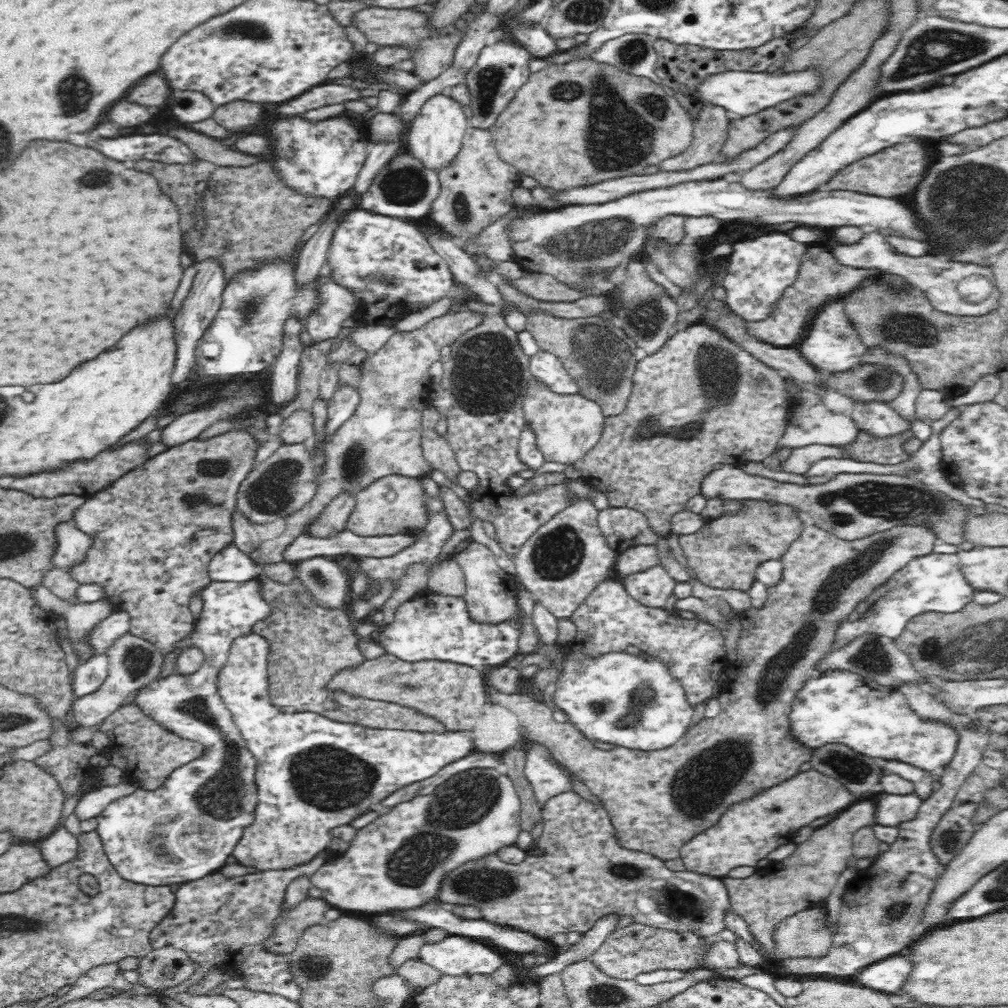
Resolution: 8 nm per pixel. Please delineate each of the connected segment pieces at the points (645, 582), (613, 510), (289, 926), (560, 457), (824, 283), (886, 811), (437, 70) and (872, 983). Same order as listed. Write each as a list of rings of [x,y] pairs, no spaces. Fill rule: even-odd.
[[[656,565],[634,574],[611,573],[611,577],[620,581],[634,600],[650,608],[662,608],[677,583],[664,567]]]
[[[610,507],[600,510],[597,523],[607,545],[615,550],[615,560],[628,548],[657,545],[664,539],[649,530],[649,522],[641,511],[628,507]]]
[[[308,898],[293,909],[286,910],[273,930],[272,938],[266,942],[266,950],[290,956],[296,950],[305,929],[310,925],[326,923],[324,916],[330,908],[334,907],[323,898]]]
[[[529,381],[523,403],[523,416],[536,436],[536,445],[544,455],[546,462],[574,465],[585,453],[596,446],[605,429],[605,418],[601,407],[587,400],[579,393],[576,395],[554,395],[549,387],[540,382]]]
[[[821,244],[818,248],[812,246],[808,250],[805,249],[805,252],[801,255],[801,265],[797,273],[797,279],[781,293],[781,299],[777,301],[773,313],[761,321],[745,321],[745,326],[752,336],[756,336],[762,342],[777,347],[796,346],[799,340],[806,335],[811,320],[824,303],[830,302],[832,299],[838,299],[838,296],[844,297],[844,294],[850,294],[854,288],[858,289],[862,282],[876,278],[880,271],[880,269],[844,266],[835,259],[833,254],[830,254],[830,250],[824,250],[824,246]]]
[[[880,794],[880,800],[875,804],[875,824],[897,826],[901,821],[911,821],[917,815],[922,803],[916,794],[906,796]]]
[[[366,7],[356,12],[351,18],[351,25],[362,31],[362,34],[368,39],[368,42],[383,46],[404,47],[410,52],[410,58],[416,66],[413,73],[422,80],[423,83],[430,82],[440,77],[443,72],[451,66],[454,59],[454,48],[459,47],[462,34],[454,28],[454,26],[445,25],[444,29],[434,29],[430,26],[430,19],[426,20],[426,16],[422,16],[420,12],[412,9],[389,9],[380,7]]]
[[[890,956],[865,966],[859,973],[858,982],[866,988],[874,988],[886,994],[898,994],[912,972],[912,964],[902,956]]]

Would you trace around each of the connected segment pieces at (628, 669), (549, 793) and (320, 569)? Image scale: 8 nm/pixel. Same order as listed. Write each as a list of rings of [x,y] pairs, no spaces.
[[[561,647],[561,653],[552,663],[558,668],[553,700],[567,712],[568,720],[586,738],[632,750],[660,750],[678,742],[696,721],[695,709],[688,703],[683,686],[671,676],[670,669],[658,657],[646,658],[624,652],[611,652],[604,653],[599,658],[589,658],[580,652],[566,653],[564,649]]]
[[[531,743],[525,757],[525,775],[540,806],[544,806],[552,798],[561,796],[564,792],[572,791],[570,774],[562,773],[550,759],[550,754],[551,752],[544,745]]]
[[[314,557],[295,564],[295,569],[301,586],[309,592],[309,598],[317,606],[348,610],[344,609],[344,604],[346,598],[350,598],[351,584],[338,561]]]

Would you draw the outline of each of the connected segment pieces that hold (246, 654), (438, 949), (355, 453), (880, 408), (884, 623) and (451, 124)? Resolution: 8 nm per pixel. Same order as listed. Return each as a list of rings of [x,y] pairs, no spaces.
[[[254,632],[239,636],[232,643],[232,648],[227,660],[225,661],[224,668],[220,669],[217,673],[217,694],[221,696],[225,707],[232,712],[232,718],[235,725],[239,728],[239,732],[243,736],[249,752],[254,755],[256,761],[255,785],[257,787],[258,804],[255,808],[255,819],[252,820],[252,824],[244,831],[244,836],[241,836],[242,840],[236,844],[234,848],[233,856],[237,862],[244,866],[252,866],[259,871],[268,871],[269,869],[295,869],[297,865],[306,865],[309,861],[313,860],[313,857],[318,857],[320,854],[330,854],[329,846],[334,838],[330,830],[337,826],[344,826],[351,824],[351,822],[362,816],[364,813],[372,810],[373,808],[379,808],[380,803],[384,798],[388,798],[390,794],[412,784],[413,782],[420,782],[434,776],[439,770],[442,770],[447,764],[452,764],[456,760],[460,760],[465,756],[468,756],[474,750],[471,740],[468,739],[466,732],[458,731],[447,733],[435,733],[435,732],[418,732],[418,731],[404,731],[388,728],[368,728],[352,723],[343,723],[340,721],[330,720],[328,717],[322,716],[315,712],[308,712],[304,710],[292,709],[288,712],[278,711],[278,707],[271,703],[269,697],[268,686],[268,654],[270,648],[268,641],[259,634]]]
[[[450,935],[434,944],[424,944],[420,950],[419,959],[433,966],[437,971],[450,976],[475,975],[476,973],[489,975],[505,963],[502,956],[496,954],[490,944],[458,935]]]
[[[466,308],[465,310],[462,310],[457,313],[446,313],[445,315],[442,315],[441,317],[434,318],[430,320],[427,324],[424,324],[423,326],[419,327],[417,330],[414,330],[412,332],[397,332],[394,333],[384,346],[381,346],[379,349],[376,350],[376,352],[372,353],[370,355],[370,358],[366,358],[363,360],[361,367],[362,367],[362,382],[359,383],[359,389],[358,394],[359,398],[361,399],[358,408],[356,408],[356,412],[354,412],[354,415],[351,418],[348,418],[346,422],[344,422],[335,432],[334,435],[330,437],[330,440],[328,441],[328,444],[325,444],[325,463],[320,465],[321,472],[318,473],[317,476],[317,489],[316,494],[313,496],[313,499],[309,501],[308,504],[304,505],[304,508],[301,508],[298,512],[292,513],[288,518],[286,518],[285,522],[285,532],[281,534],[280,538],[276,538],[274,540],[268,540],[264,541],[262,543],[262,547],[260,547],[256,554],[253,556],[254,563],[256,563],[256,566],[259,566],[259,568],[262,568],[264,565],[267,564],[274,564],[279,563],[283,561],[283,553],[284,550],[288,547],[290,547],[290,544],[293,544],[295,542],[295,539],[297,537],[300,537],[303,533],[307,531],[307,527],[319,516],[319,514],[325,509],[325,507],[335,498],[335,496],[338,496],[342,494],[344,491],[349,491],[349,494],[355,494],[357,492],[360,492],[363,488],[366,488],[368,484],[371,482],[374,482],[374,480],[378,480],[380,478],[384,478],[384,476],[389,475],[401,475],[401,476],[408,476],[408,477],[418,477],[423,478],[424,476],[428,476],[433,469],[433,467],[428,463],[428,460],[426,460],[425,456],[423,455],[422,449],[420,447],[421,444],[421,436],[423,432],[422,428],[422,412],[425,410],[425,408],[412,408],[412,404],[418,404],[420,400],[420,390],[426,390],[426,386],[431,386],[431,379],[430,375],[428,374],[432,364],[437,361],[438,354],[440,353],[441,349],[444,346],[451,346],[451,344],[454,344],[460,336],[462,336],[465,332],[468,332],[469,329],[476,328],[477,325],[481,323],[485,319],[484,311],[482,309],[472,309],[472,308]]]
[[[852,399],[852,405],[851,418],[859,432],[863,430],[872,437],[885,438],[911,431],[911,424],[897,415],[888,402]]]
[[[930,553],[926,556],[918,556],[912,559],[904,568],[896,572],[886,583],[875,588],[862,603],[855,607],[855,610],[839,624],[838,630],[835,632],[835,642],[832,644],[832,650],[841,649],[853,643],[855,638],[862,635],[876,635],[888,637],[896,640],[908,621],[915,616],[927,612],[941,612],[941,613],[955,613],[960,609],[966,608],[968,604],[973,603],[975,596],[974,587],[968,584],[966,577],[960,568],[959,556],[955,554],[946,553]]]
[[[437,93],[429,97],[424,106],[411,122],[407,134],[404,136],[406,152],[420,159],[424,167],[438,172],[445,165],[449,165],[462,148],[463,136],[470,126],[470,122],[462,111],[462,105],[455,101],[448,93]]]

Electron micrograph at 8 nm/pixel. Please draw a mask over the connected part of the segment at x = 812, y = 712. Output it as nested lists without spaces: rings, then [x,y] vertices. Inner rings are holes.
[[[832,669],[825,676],[808,680],[792,701],[790,723],[792,736],[810,750],[825,744],[843,744],[870,758],[898,760],[925,771],[940,766],[946,767],[952,760],[958,744],[958,729],[940,722],[924,721],[924,718],[910,708],[907,698],[896,692],[896,688],[882,685],[879,688],[871,680],[851,670]]]

